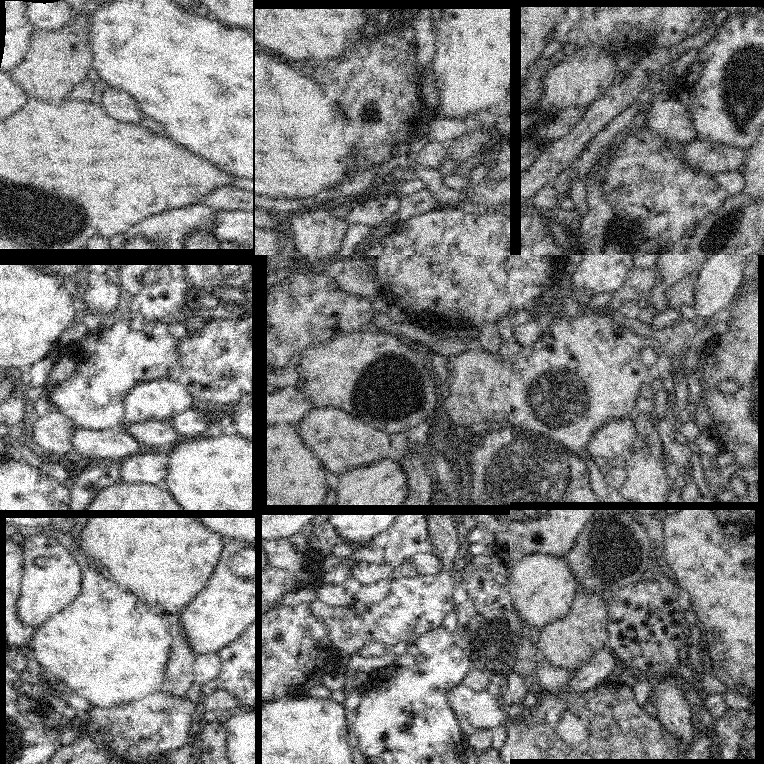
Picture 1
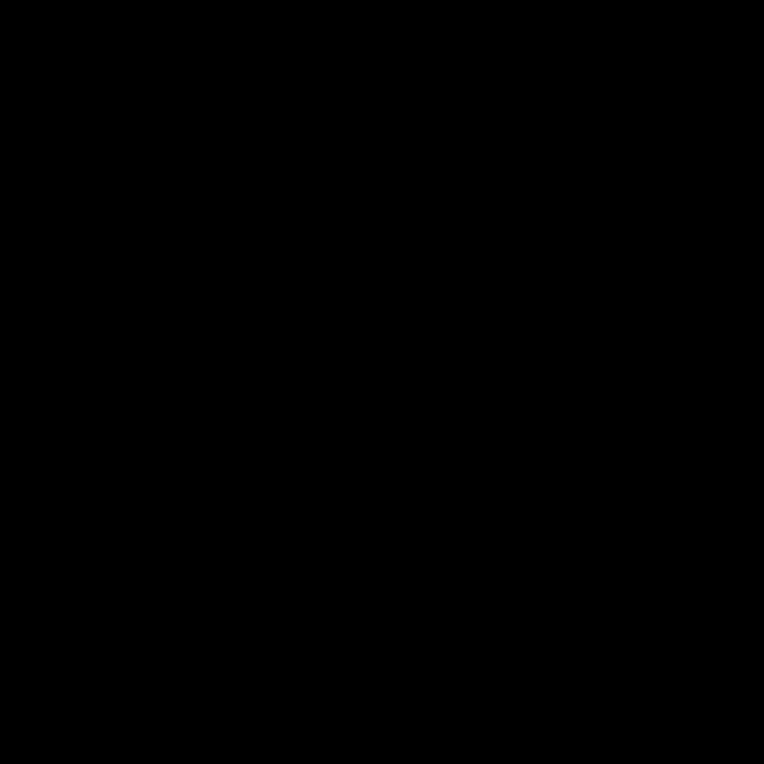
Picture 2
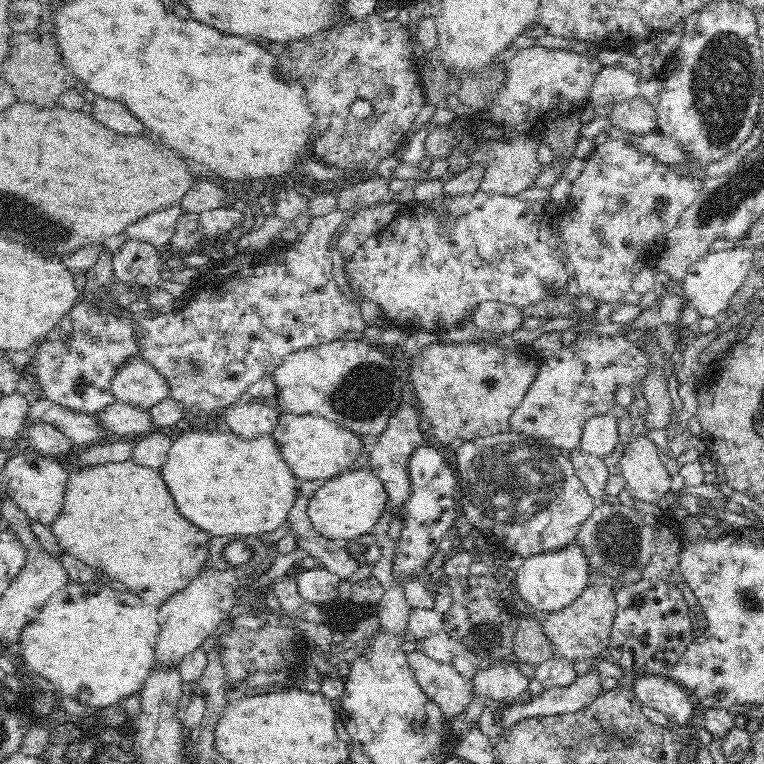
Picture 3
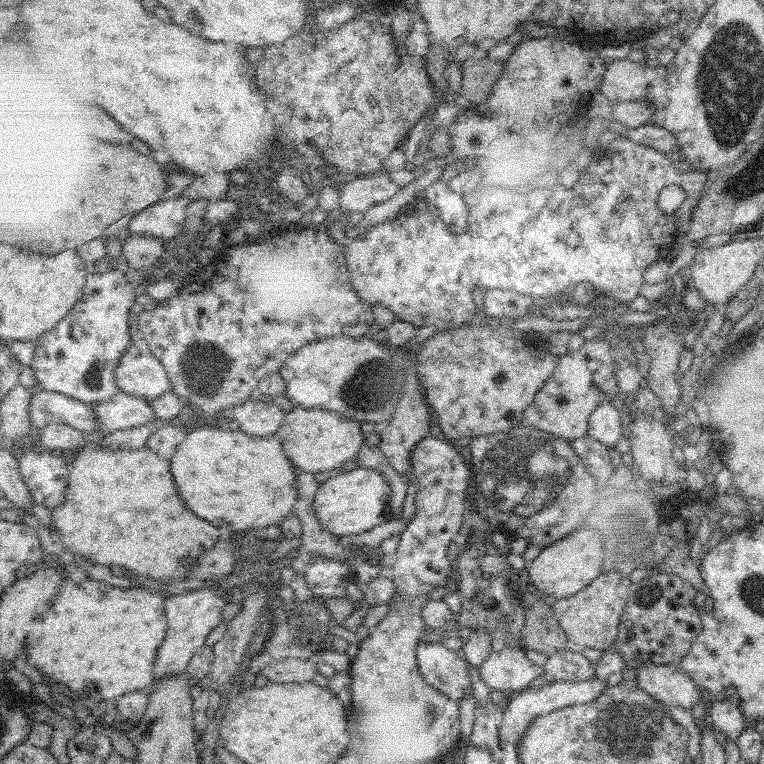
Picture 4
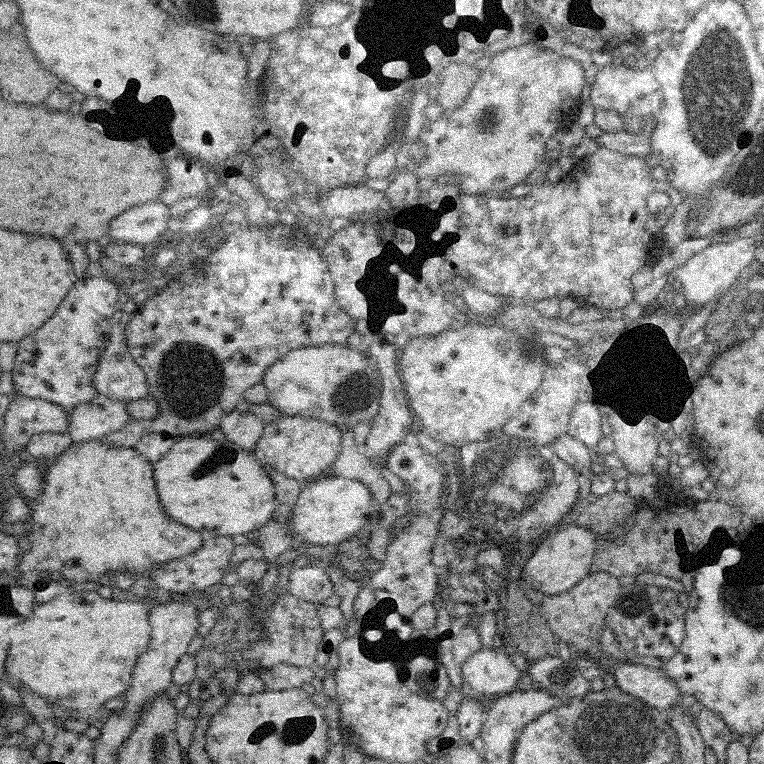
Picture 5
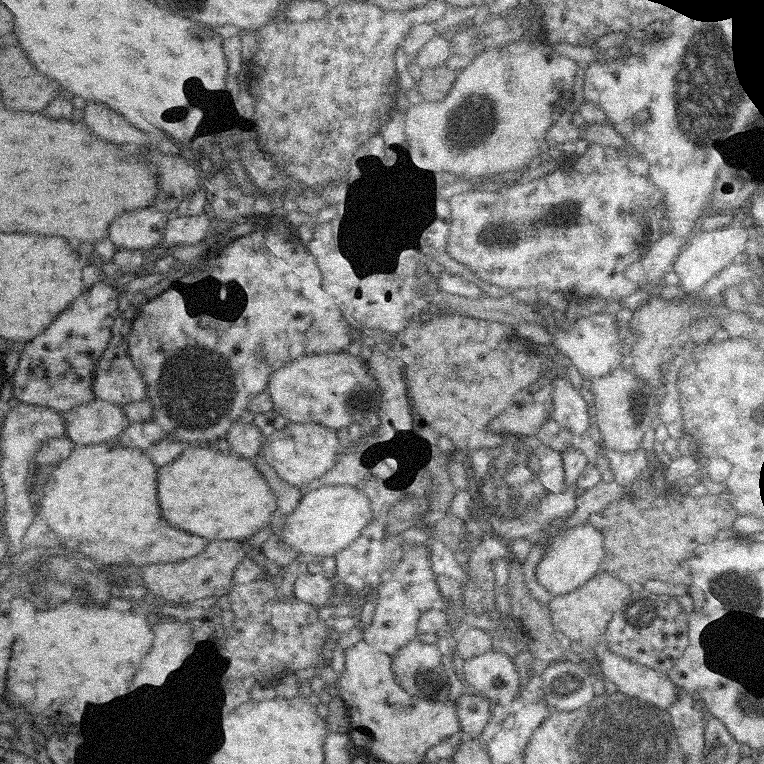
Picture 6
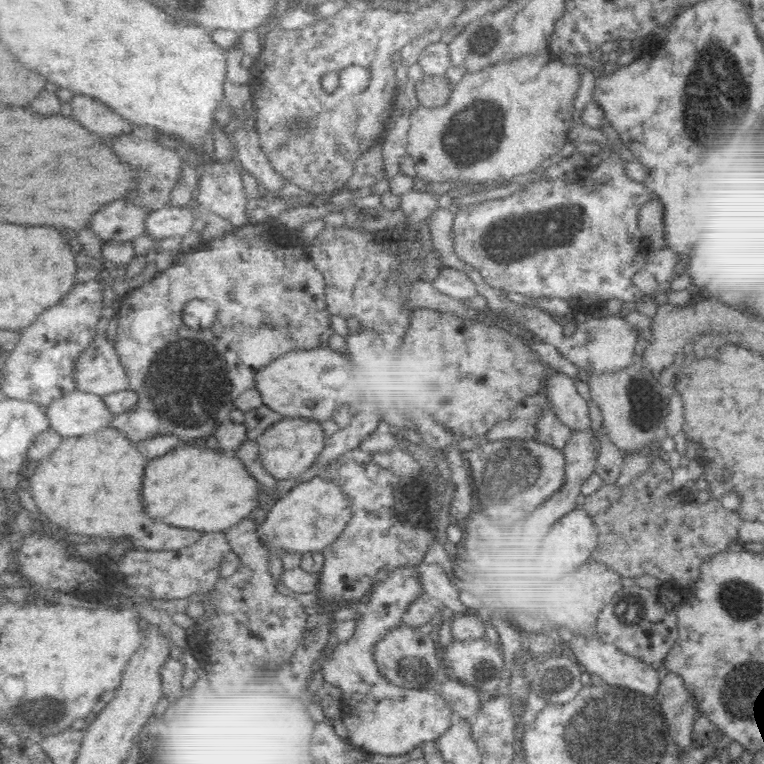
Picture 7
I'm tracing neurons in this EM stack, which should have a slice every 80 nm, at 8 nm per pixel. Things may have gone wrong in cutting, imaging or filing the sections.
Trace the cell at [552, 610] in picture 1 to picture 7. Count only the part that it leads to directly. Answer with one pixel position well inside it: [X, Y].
[568, 546]

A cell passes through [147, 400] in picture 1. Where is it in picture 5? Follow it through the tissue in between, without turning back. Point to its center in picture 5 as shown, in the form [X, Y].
[119, 377]

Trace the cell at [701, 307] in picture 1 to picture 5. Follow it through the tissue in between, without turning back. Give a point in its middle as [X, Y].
[706, 278]

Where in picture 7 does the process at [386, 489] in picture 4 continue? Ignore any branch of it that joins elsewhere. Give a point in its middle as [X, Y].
[315, 513]

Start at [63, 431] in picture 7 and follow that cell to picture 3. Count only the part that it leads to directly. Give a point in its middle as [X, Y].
[121, 418]

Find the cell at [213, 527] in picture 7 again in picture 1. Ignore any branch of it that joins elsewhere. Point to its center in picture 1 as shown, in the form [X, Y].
[247, 491]

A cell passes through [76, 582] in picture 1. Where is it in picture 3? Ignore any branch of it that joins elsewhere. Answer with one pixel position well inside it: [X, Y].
[43, 576]

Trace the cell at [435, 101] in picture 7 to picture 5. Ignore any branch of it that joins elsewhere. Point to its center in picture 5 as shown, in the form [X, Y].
[457, 79]

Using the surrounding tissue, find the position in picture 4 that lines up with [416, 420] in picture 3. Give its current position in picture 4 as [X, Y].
[428, 414]

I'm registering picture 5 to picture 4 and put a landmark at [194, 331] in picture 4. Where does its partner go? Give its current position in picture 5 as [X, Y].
[182, 337]

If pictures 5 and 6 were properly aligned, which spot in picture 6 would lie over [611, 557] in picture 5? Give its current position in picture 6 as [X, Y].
[619, 563]

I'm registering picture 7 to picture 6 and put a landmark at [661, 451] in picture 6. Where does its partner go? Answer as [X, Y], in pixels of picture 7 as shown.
[669, 457]

